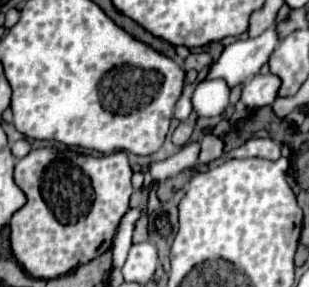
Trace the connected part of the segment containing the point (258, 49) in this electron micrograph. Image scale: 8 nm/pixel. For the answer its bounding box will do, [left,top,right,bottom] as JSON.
[207,28,279,88]

